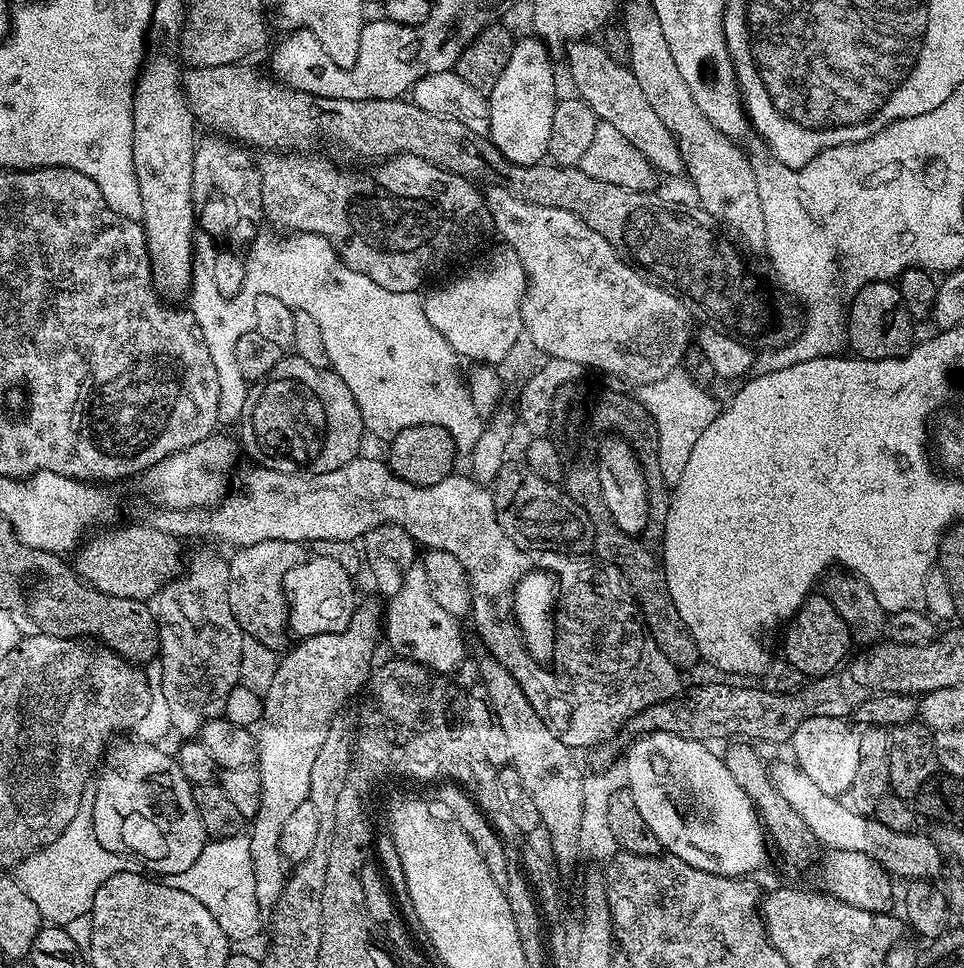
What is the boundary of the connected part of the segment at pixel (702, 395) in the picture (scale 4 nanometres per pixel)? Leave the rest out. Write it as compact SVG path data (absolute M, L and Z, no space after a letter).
M683 370L666 374L666 378L658 378L658 382L639 385L639 402L657 424L658 459L661 462L662 478L670 486L675 486L682 478L682 470L686 470L686 462L690 462L694 442L698 442L698 438L711 429L714 418L722 410L721 405L716 405L712 394Z

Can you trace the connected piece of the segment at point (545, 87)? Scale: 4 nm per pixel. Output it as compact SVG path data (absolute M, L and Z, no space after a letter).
M517 39L513 43L506 70L502 70L487 97L490 112L487 135L497 152L510 164L539 164L548 156L550 122L554 122L558 103L556 80L548 61L549 49L543 40L531 39Z

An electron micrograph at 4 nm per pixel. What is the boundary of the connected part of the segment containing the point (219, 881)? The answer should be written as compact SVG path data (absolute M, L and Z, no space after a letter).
M247 835L209 839L202 854L198 854L198 862L194 862L190 870L182 870L182 874L167 877L166 883L198 898L198 902L202 902L202 906L214 914L218 926L222 926L229 941L252 940L259 934L262 909L258 906L254 892L254 862L250 858Z

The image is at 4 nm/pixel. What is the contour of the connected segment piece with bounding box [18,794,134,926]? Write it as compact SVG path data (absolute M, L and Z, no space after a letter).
M85 794L82 806L78 806L78 814L74 814L74 822L66 826L62 835L18 865L22 890L26 890L26 894L30 894L30 902L38 906L41 921L49 925L64 926L74 918L91 913L98 886L102 886L106 878L114 878L114 874L133 871L133 861L127 855L106 850L98 842L92 825L93 806L94 798Z

